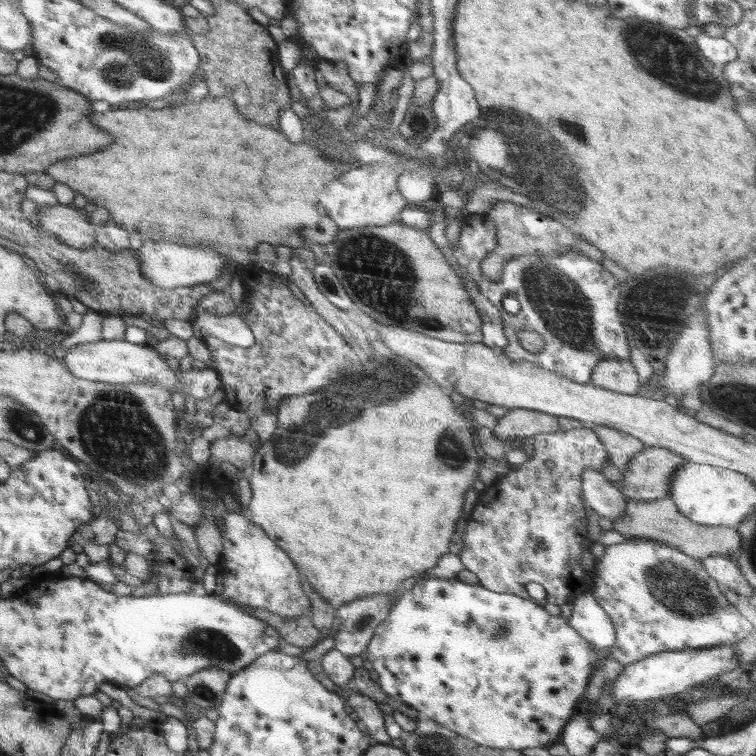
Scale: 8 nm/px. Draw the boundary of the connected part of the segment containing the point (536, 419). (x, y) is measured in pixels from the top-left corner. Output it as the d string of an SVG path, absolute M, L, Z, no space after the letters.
M512 409L498 419L493 428L496 438L502 442L515 438L536 437L559 431L557 416L527 409Z

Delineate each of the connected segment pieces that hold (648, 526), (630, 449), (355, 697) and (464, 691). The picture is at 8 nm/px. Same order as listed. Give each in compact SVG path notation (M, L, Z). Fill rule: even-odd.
M668 497L650 501L628 501L625 516L612 520L612 524L612 529L626 538L644 538L668 544L700 561L708 556L731 558L730 554L740 548L740 533L736 527L698 524L683 516L674 500Z
M590 424L599 440L604 444L610 461L618 470L626 470L633 456L642 452L645 445L634 436L603 425Z
M354 692L349 696L348 702L358 715L359 724L368 736L372 736L380 744L390 744L391 738L386 733L384 713L382 714L379 704L367 696Z
M429 578L414 588L408 584L408 588L410 590L390 609L388 617L376 627L366 650L367 660L379 675L381 689L403 704L410 705L420 717L435 720L456 734L485 747L522 751L525 748L548 747L559 741L564 726L582 705L582 696L588 688L590 676L598 666L597 649L581 637L563 617L550 615L543 603L526 600L514 593L492 592L480 584L468 584L455 578Z

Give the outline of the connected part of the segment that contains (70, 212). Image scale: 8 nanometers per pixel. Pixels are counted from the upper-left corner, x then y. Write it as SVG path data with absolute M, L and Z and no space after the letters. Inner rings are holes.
M74 205L39 206L35 211L42 229L53 232L64 243L84 250L96 246L98 227L93 225L85 210Z

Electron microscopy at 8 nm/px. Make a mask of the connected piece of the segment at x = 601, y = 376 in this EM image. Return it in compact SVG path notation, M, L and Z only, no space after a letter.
M604 358L594 368L590 383L619 394L638 395L641 381L631 361Z

